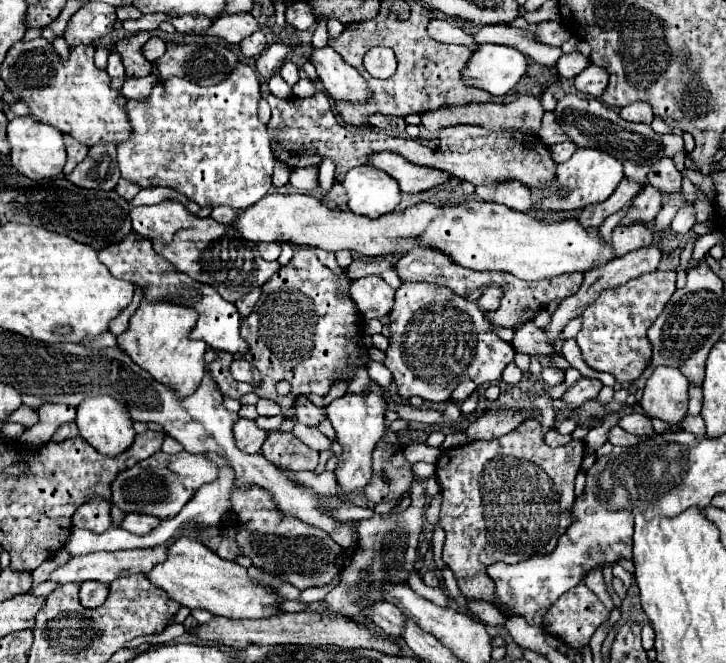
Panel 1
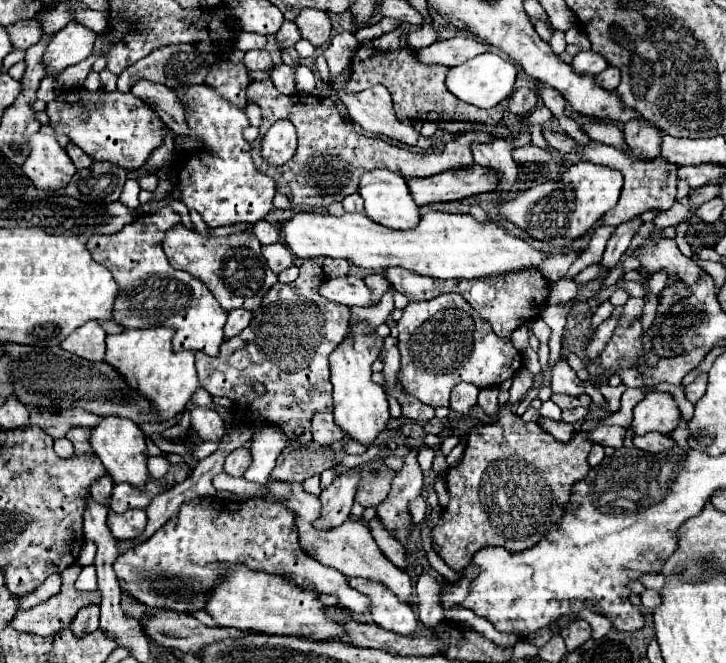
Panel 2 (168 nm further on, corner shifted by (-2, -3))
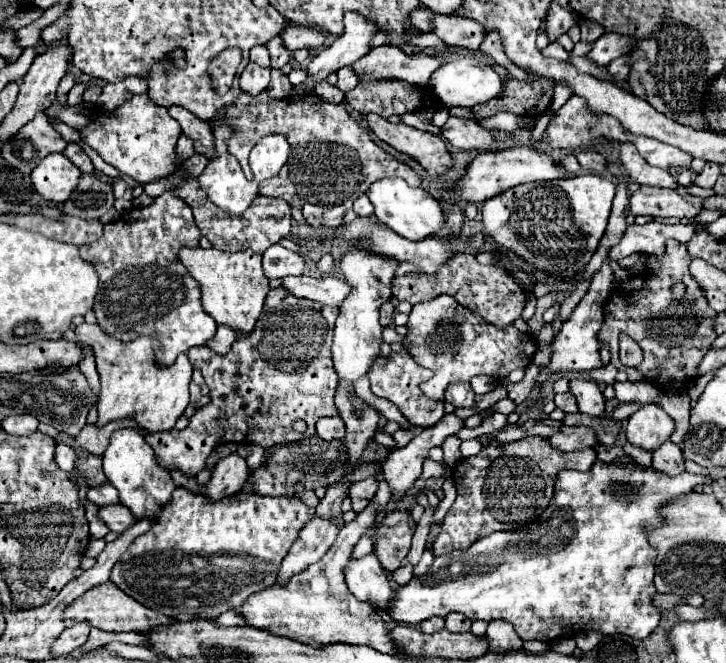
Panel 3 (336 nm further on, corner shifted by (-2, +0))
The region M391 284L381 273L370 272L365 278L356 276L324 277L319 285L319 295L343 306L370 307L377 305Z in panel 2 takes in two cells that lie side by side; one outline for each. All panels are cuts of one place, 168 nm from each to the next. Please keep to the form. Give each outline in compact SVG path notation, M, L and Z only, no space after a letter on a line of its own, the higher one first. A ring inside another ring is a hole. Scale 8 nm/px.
M370 272L363 280L366 286L371 289L373 305L379 304L384 292L391 290L391 284L382 277L381 273Z
M325 276L318 292L330 302L343 306L370 307L373 305L371 289L366 286L363 278L356 276Z

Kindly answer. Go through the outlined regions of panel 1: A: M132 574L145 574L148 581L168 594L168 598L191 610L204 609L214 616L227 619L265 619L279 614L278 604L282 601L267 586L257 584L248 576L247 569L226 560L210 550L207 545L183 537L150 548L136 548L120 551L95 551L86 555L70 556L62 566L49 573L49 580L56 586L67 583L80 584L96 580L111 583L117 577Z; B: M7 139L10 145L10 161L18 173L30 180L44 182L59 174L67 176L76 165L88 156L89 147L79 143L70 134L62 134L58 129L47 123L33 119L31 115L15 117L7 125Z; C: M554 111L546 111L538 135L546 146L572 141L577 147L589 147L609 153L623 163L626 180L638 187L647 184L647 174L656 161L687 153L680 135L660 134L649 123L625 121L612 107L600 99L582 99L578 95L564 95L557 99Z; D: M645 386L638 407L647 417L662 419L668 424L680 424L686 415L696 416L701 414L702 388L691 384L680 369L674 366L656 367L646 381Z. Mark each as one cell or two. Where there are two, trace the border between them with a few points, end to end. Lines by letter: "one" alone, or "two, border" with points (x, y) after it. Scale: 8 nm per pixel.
A: two, border (169, 542), (165, 558), (145, 574)
B: two, border (63, 134), (62, 142), (66, 152), (66, 159), (62, 167), (63, 173)
C: two, border (553, 112), (555, 122), (567, 139)
D: two, border (691, 384), (688, 388), (687, 414)

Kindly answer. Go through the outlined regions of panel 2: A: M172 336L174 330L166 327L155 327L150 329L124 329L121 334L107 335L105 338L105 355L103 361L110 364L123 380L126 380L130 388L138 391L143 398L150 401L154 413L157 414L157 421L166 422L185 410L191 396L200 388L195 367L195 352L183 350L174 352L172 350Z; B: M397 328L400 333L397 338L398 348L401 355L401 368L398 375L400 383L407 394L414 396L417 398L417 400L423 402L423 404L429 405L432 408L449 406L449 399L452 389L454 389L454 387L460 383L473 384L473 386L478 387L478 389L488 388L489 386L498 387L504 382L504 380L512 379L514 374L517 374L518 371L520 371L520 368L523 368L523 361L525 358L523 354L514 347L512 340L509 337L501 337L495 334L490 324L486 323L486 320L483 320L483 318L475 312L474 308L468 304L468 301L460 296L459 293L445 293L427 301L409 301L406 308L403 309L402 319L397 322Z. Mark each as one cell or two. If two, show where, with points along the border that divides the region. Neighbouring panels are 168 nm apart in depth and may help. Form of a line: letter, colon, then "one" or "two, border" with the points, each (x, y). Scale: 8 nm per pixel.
A: one
B: one

